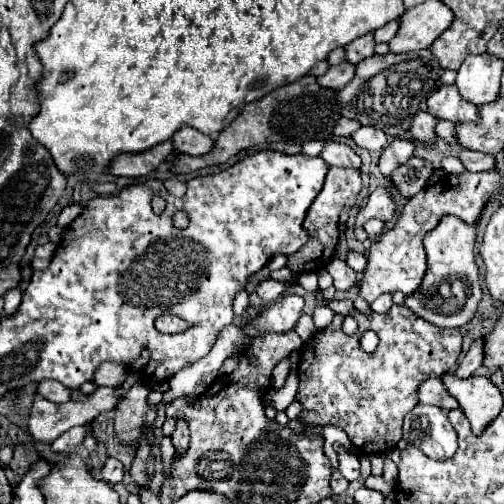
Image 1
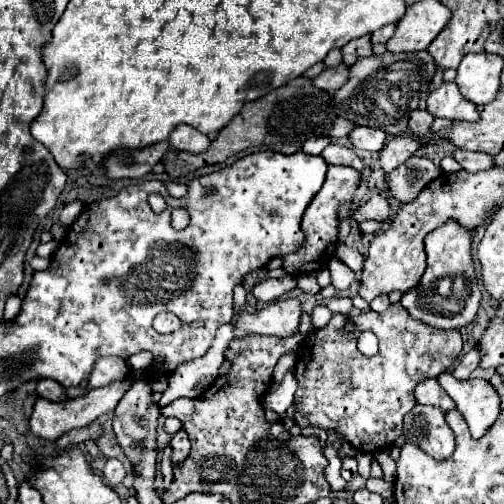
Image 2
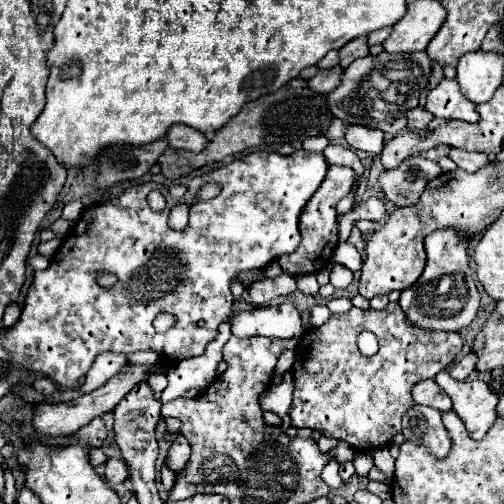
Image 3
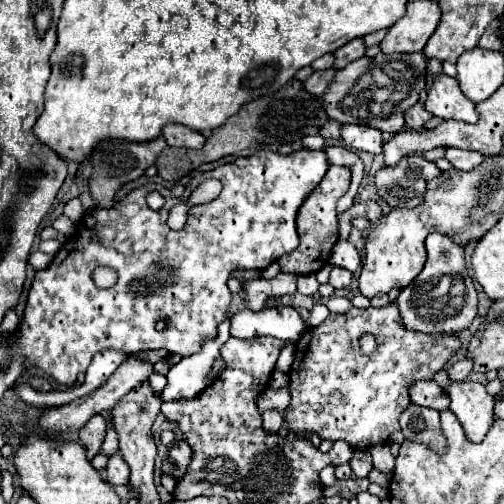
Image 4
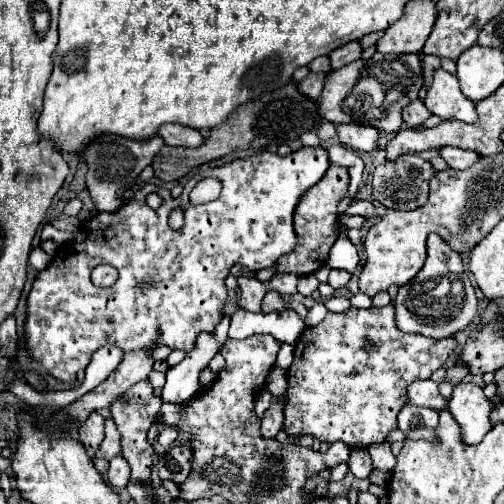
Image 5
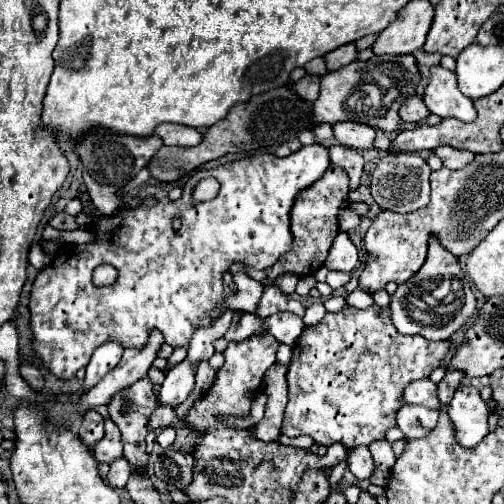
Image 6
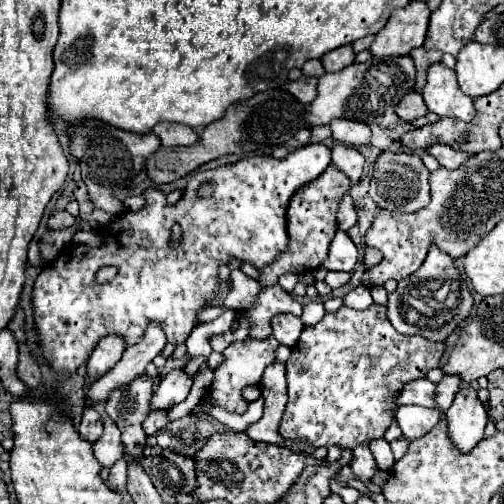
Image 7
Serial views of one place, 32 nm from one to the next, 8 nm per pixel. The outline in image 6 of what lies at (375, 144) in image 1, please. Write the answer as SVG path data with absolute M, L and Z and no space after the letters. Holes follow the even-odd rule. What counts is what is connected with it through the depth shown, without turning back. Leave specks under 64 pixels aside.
M340 122L340 124L334 124L334 136L342 146L356 148L356 150L370 150L374 148L376 130L364 124Z

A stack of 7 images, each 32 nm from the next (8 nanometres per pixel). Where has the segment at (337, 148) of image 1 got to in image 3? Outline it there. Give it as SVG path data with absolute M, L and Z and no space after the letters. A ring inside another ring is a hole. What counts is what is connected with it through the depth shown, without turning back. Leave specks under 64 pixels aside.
M330 144L330 146L326 146L326 150L324 150L324 158L326 158L326 162L328 162L328 164L350 166L350 168L358 174L358 178L360 178L360 176L362 176L362 172L364 172L364 164L362 164L362 160L360 160L360 158L356 156L356 152L354 152L354 150L350 150L350 148Z

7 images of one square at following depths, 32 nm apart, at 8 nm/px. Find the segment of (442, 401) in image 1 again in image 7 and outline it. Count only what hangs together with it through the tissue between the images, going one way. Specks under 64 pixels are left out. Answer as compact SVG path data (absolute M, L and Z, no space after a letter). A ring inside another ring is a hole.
M428 378L408 382L404 392L400 392L400 404L418 404L426 408L436 408L436 384Z

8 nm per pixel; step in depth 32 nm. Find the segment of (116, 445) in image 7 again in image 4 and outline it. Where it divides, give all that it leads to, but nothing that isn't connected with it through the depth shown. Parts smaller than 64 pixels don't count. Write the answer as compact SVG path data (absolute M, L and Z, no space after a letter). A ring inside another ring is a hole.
M108 426L108 436L106 436L106 440L104 440L104 444L102 444L100 452L102 452L102 454L106 454L106 456L110 456L110 454L118 452L118 440L116 440L116 432L114 432L114 428L112 428L112 426Z

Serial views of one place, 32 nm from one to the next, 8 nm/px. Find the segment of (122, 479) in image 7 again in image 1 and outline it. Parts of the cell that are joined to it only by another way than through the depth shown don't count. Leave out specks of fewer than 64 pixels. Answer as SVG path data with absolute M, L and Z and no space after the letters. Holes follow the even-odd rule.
M106 458L104 466L102 466L102 478L108 484L118 484L118 482L122 482L122 476L124 476L122 462L116 458Z

